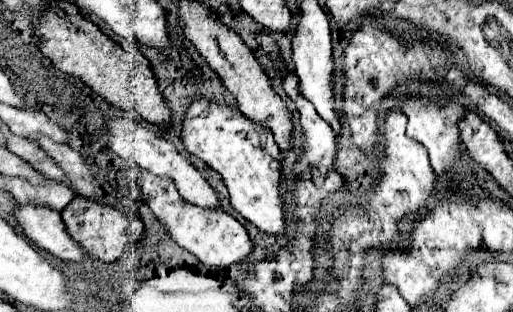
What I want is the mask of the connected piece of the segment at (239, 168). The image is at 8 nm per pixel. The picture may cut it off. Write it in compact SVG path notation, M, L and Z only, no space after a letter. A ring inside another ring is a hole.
M195 99L191 103L191 107L187 109L181 137L185 141L187 151L191 151L199 159L203 159L217 173L221 173L221 177L229 189L229 195L231 195L231 205L247 221L257 225L267 235L279 235L279 237L285 235L285 229L287 229L287 225L285 225L285 203L287 201L281 193L281 159L283 159L283 153L277 147L277 143L273 141L273 133L269 133L269 129L249 121L237 109L223 107L223 105L217 105L213 101L207 101L207 99Z

